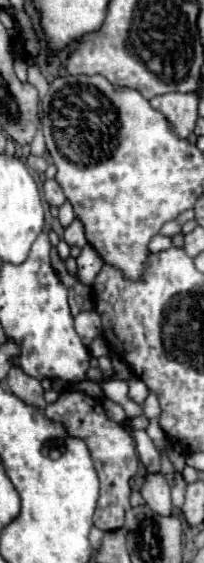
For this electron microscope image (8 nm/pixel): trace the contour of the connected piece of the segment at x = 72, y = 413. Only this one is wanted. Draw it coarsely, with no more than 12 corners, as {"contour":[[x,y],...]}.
{"contour":[[64,391],[46,407],[88,445],[100,479],[94,525],[122,529],[138,473],[132,433],[100,401]]}

